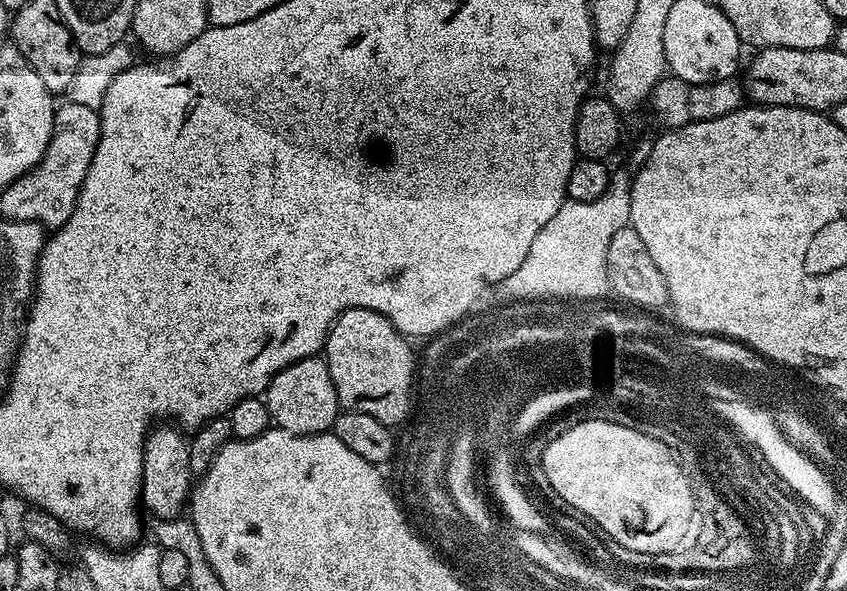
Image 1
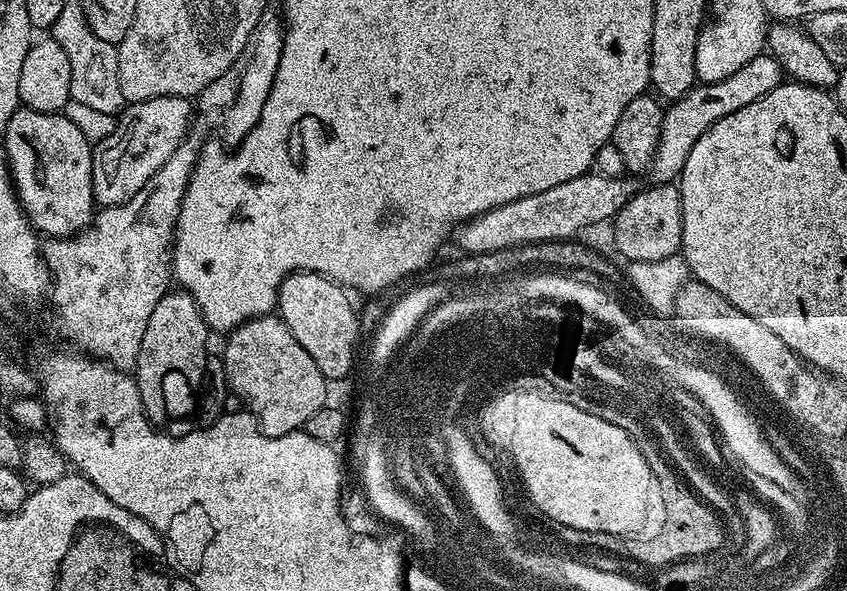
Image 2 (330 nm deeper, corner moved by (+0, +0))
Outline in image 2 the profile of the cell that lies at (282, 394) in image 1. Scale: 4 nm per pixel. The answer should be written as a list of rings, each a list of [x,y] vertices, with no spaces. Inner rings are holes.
[[[279,315],[255,316],[227,333],[224,344],[224,379],[233,397],[241,400],[251,412],[256,427],[266,436],[299,432],[319,408],[325,407],[329,381],[325,380],[318,362],[302,350],[298,338],[290,334]]]

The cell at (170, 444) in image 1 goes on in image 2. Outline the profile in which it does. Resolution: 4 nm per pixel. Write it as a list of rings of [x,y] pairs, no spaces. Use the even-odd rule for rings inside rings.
[[[169,290],[158,306],[154,306],[154,314],[150,314],[150,322],[146,322],[146,334],[142,334],[142,346],[134,369],[144,413],[153,424],[164,426],[167,420],[180,420],[197,411],[198,389],[204,383],[209,363],[208,336],[208,323],[202,318],[190,293]]]

